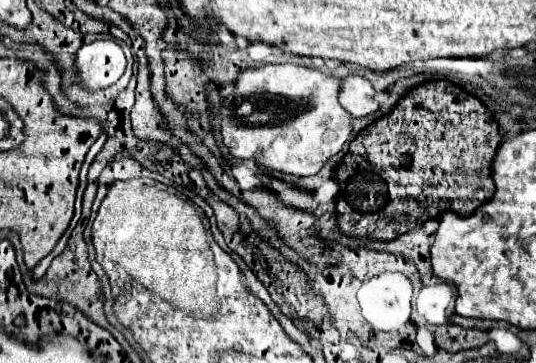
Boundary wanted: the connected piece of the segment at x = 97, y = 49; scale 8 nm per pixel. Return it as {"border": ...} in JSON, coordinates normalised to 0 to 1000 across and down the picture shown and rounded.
{"border":[[[174,113],[144,146],[151,234],[166,251],[211,234],[233,196],[229,135],[215,113]]]}

